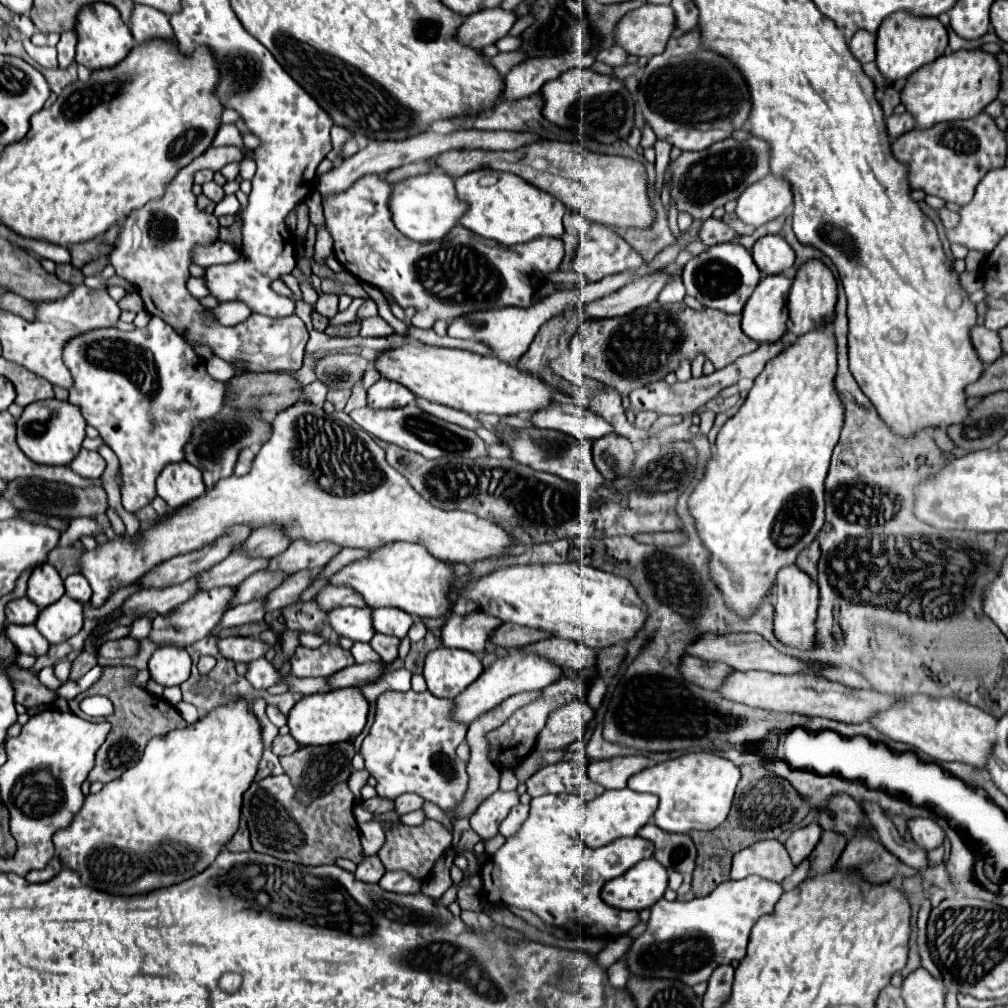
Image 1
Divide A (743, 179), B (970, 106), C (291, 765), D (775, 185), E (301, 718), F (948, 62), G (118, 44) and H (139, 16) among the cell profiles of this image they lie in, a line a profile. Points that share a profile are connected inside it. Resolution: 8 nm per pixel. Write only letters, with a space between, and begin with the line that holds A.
A
B F
C
D
E
G
H

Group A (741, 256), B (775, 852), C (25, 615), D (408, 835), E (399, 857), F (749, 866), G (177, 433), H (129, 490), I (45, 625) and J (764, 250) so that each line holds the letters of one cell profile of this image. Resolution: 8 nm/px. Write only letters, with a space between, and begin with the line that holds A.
A
B F
C
D E
G H
I
J

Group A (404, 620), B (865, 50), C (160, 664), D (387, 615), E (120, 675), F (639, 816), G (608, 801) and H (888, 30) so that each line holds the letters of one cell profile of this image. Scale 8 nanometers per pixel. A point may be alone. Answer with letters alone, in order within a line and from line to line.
A D
B
C
E
F G
H

